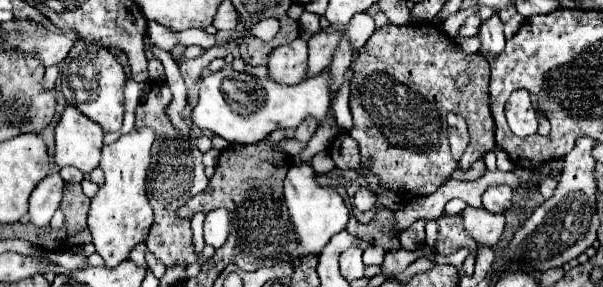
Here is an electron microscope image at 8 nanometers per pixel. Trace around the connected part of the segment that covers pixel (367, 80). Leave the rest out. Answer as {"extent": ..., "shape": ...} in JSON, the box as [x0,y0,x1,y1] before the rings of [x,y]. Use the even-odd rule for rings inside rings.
{"extent":[348,24,494,202],"shape":[[[386,24],[378,32],[374,32],[368,38],[368,44],[362,52],[356,54],[356,60],[352,60],[354,78],[350,82],[350,112],[354,118],[354,126],[348,130],[348,134],[358,142],[360,146],[360,160],[370,172],[376,174],[380,180],[380,186],[384,190],[392,190],[398,194],[402,202],[416,200],[422,196],[432,194],[442,182],[444,176],[450,176],[458,162],[452,162],[450,150],[448,150],[448,136],[446,136],[446,114],[454,112],[466,118],[468,132],[470,132],[470,146],[466,148],[462,156],[462,168],[468,170],[472,162],[482,158],[488,148],[494,148],[494,120],[490,116],[490,104],[488,104],[490,66],[488,60],[480,54],[464,54],[460,46],[454,44],[454,40],[446,38],[444,32],[434,24],[406,24],[406,26],[394,26]],[[458,72],[470,72],[470,88],[466,92],[460,92],[454,88],[454,78]]]}

